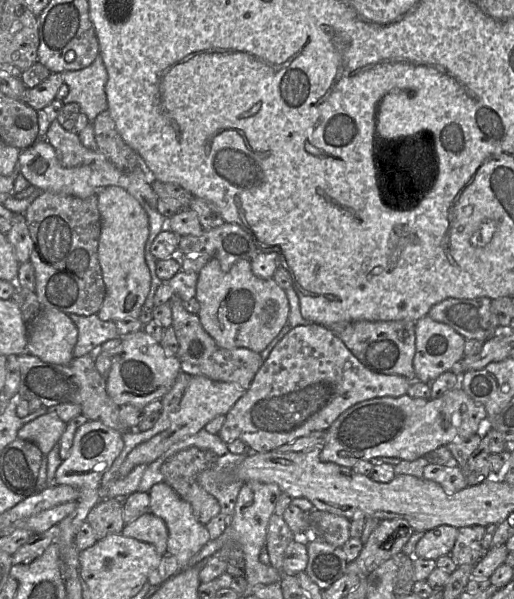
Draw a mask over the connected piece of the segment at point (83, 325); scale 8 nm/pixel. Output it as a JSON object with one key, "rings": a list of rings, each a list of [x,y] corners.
{"rings":[[[68,314],[78,330],[78,338],[73,349],[74,357],[95,354],[108,340],[120,337],[114,321],[102,321],[97,314],[82,316]]]}

